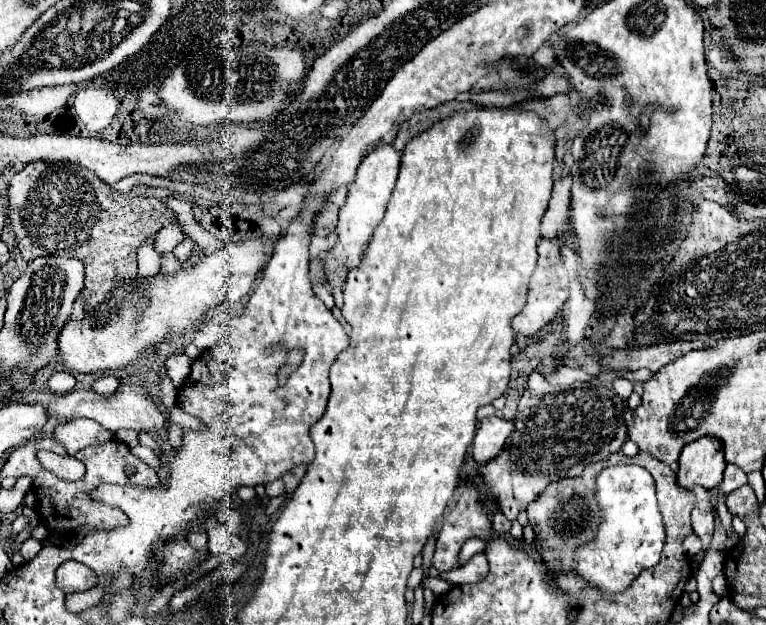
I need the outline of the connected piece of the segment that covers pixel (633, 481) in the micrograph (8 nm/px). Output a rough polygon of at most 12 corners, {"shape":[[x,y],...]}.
{"shape":[[642,466],[604,468],[594,540],[572,574],[624,592],[658,564],[664,524]]}

